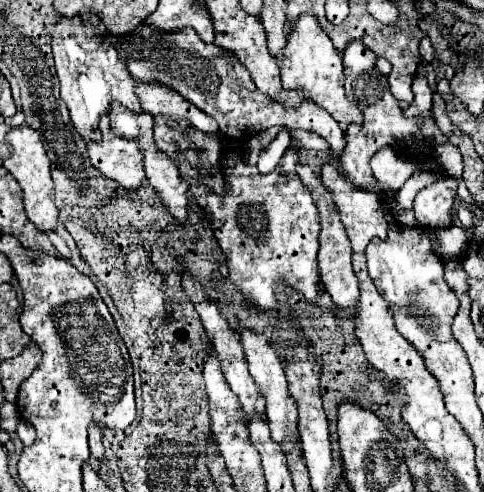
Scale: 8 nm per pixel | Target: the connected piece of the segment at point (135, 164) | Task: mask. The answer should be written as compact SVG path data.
M108 116L100 118L102 142L88 144L90 162L106 176L116 180L126 190L136 190L144 182L142 156L132 140L114 136Z

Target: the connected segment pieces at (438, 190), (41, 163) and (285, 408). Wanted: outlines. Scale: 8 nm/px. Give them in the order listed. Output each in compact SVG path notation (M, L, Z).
M440 176L438 182L418 192L414 200L414 212L420 224L426 228L448 228L452 224L452 204L456 198L456 180Z
M20 126L20 128L12 128L6 134L8 144L12 146L12 156L8 160L4 160L4 168L18 180L18 184L24 190L24 208L28 218L42 230L42 232L50 232L56 230L58 224L58 208L54 204L54 182L50 178L50 160L46 156L46 150L42 146L40 134L28 126Z
M242 328L240 332L240 342L244 346L244 352L246 352L246 358L248 358L248 366L250 366L250 374L254 376L262 396L266 398L266 416L268 416L268 422L270 422L270 432L272 432L272 438L282 444L286 436L294 436L298 438L298 428L296 428L296 420L298 420L298 414L296 414L296 400L292 398L290 390L288 390L288 380L286 380L286 374L284 374L284 368L282 368L282 360L278 356L278 352L268 344L268 338L260 332L254 332L250 328Z

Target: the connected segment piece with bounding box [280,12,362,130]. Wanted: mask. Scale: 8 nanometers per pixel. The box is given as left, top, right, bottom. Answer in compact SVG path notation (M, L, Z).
M312 12L300 14L296 22L290 24L288 42L280 58L280 70L282 70L282 84L284 88L302 88L306 92L306 98L316 100L316 104L322 104L324 110L332 114L332 118L346 130L350 122L360 124L362 112L354 102L350 102L344 94L344 74L342 74L342 54L334 48L328 34L320 28L318 18Z

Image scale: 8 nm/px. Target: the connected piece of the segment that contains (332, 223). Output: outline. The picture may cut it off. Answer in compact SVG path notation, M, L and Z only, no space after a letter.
M298 164L298 176L300 180L310 188L314 200L316 200L316 206L320 210L320 224L322 224L322 230L320 230L320 250L318 250L318 268L320 268L320 280L326 288L326 292L332 296L332 300L346 312L350 312L352 316L356 314L356 296L358 296L358 280L352 272L352 264L350 264L350 256L352 256L352 248L350 248L350 240L346 236L346 230L344 230L344 224L340 222L340 216L338 216L338 210L336 210L336 204L332 200L332 194L326 190L326 186L322 184L320 176L314 174L308 166L304 164Z

